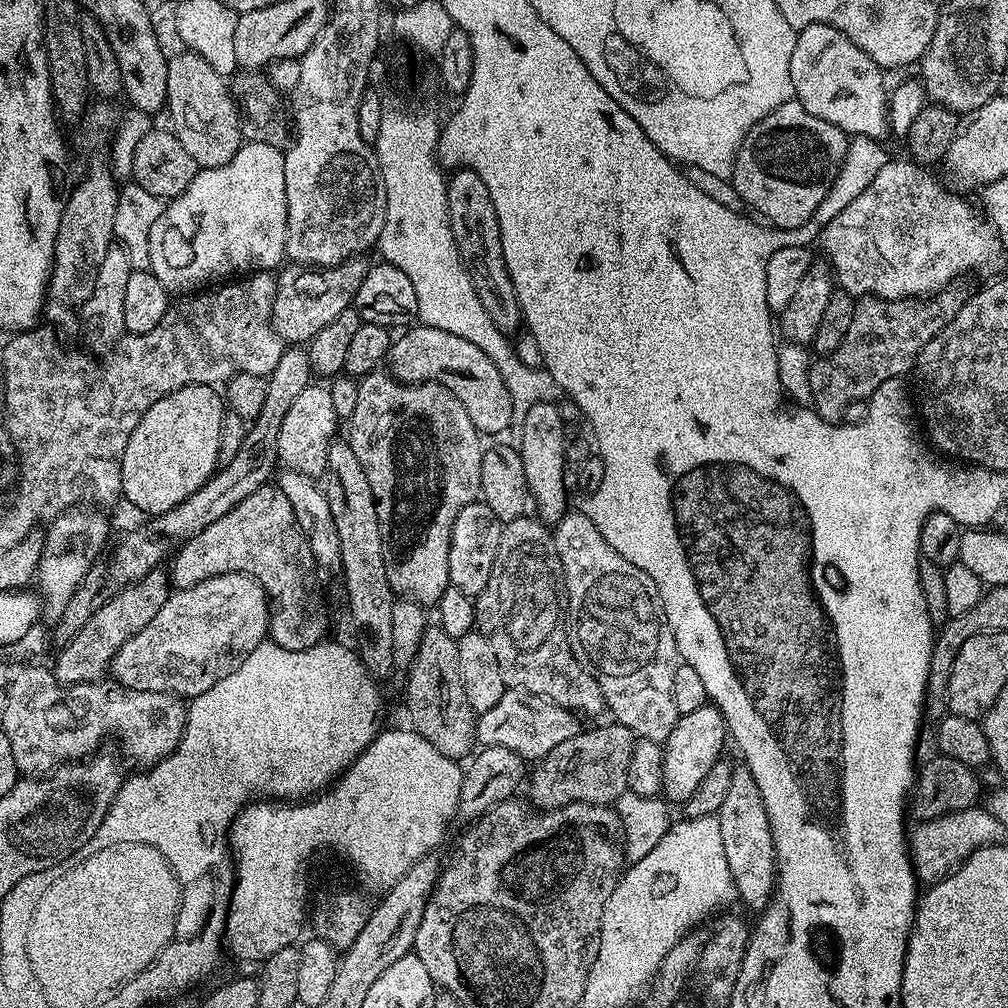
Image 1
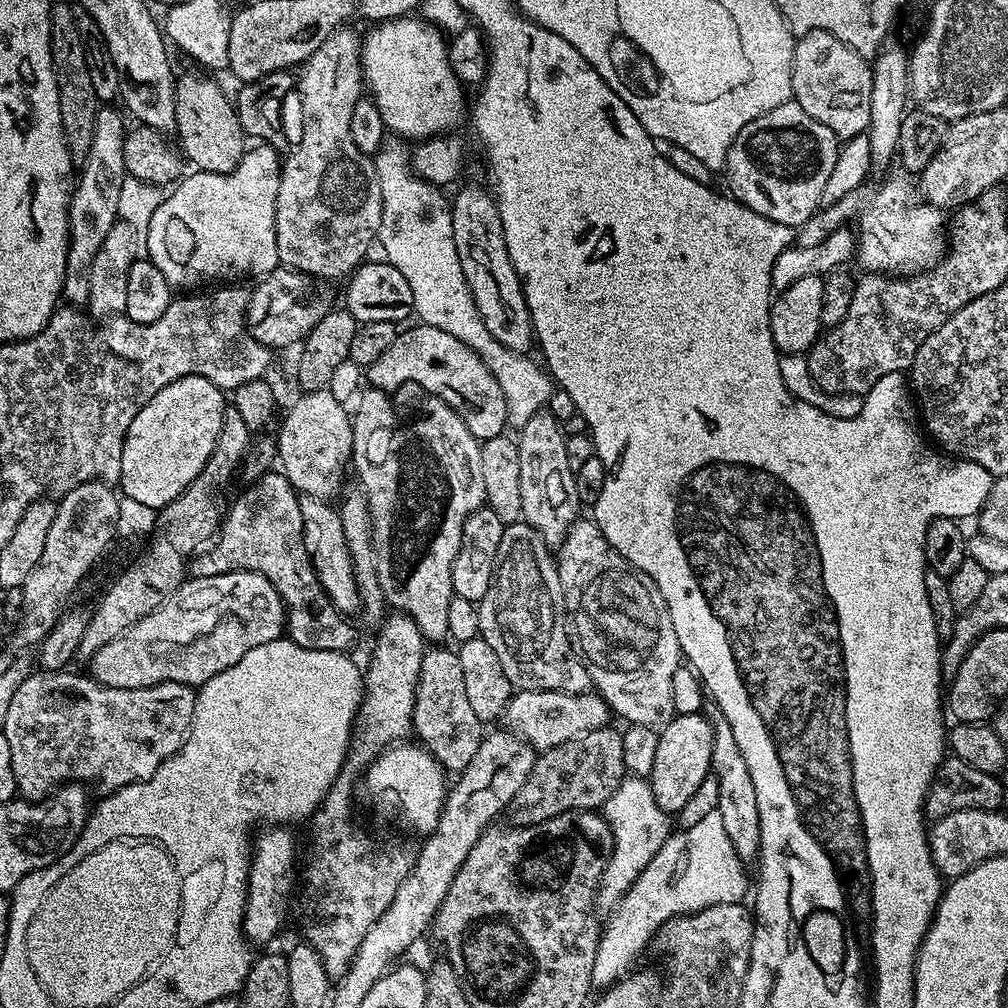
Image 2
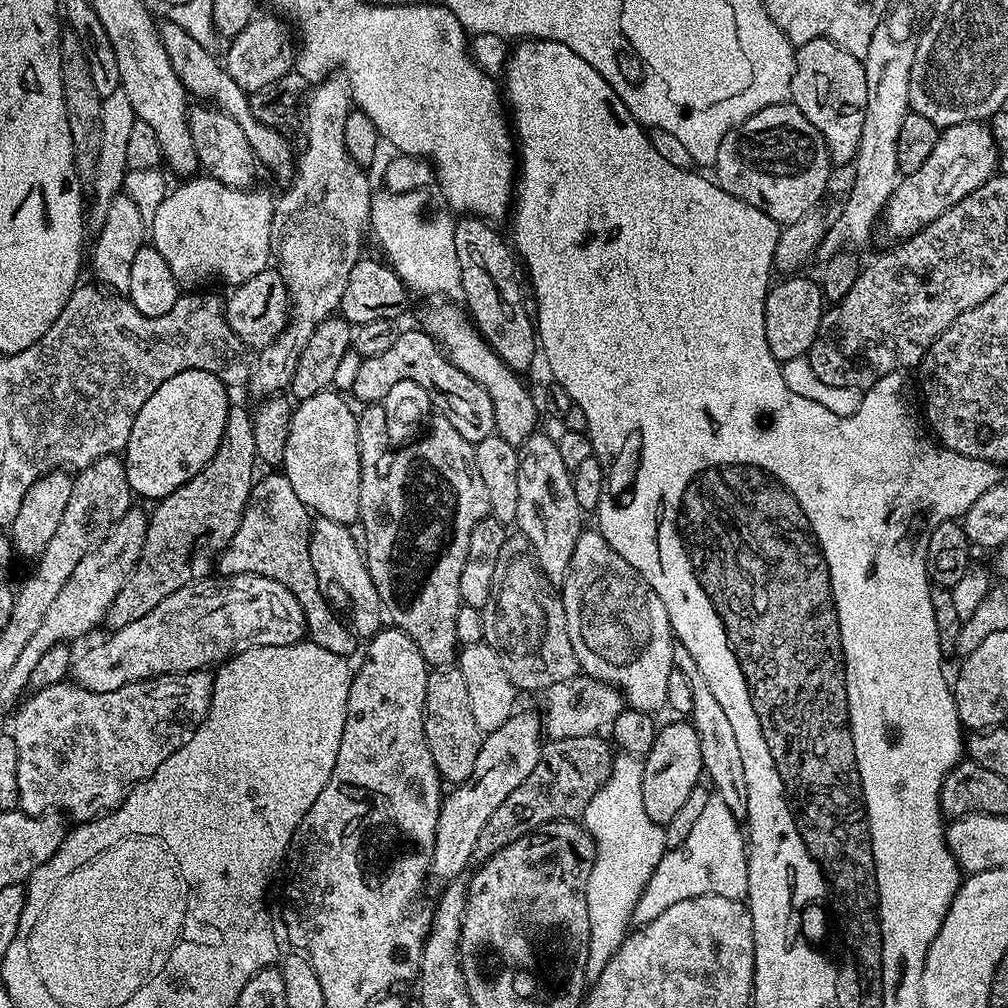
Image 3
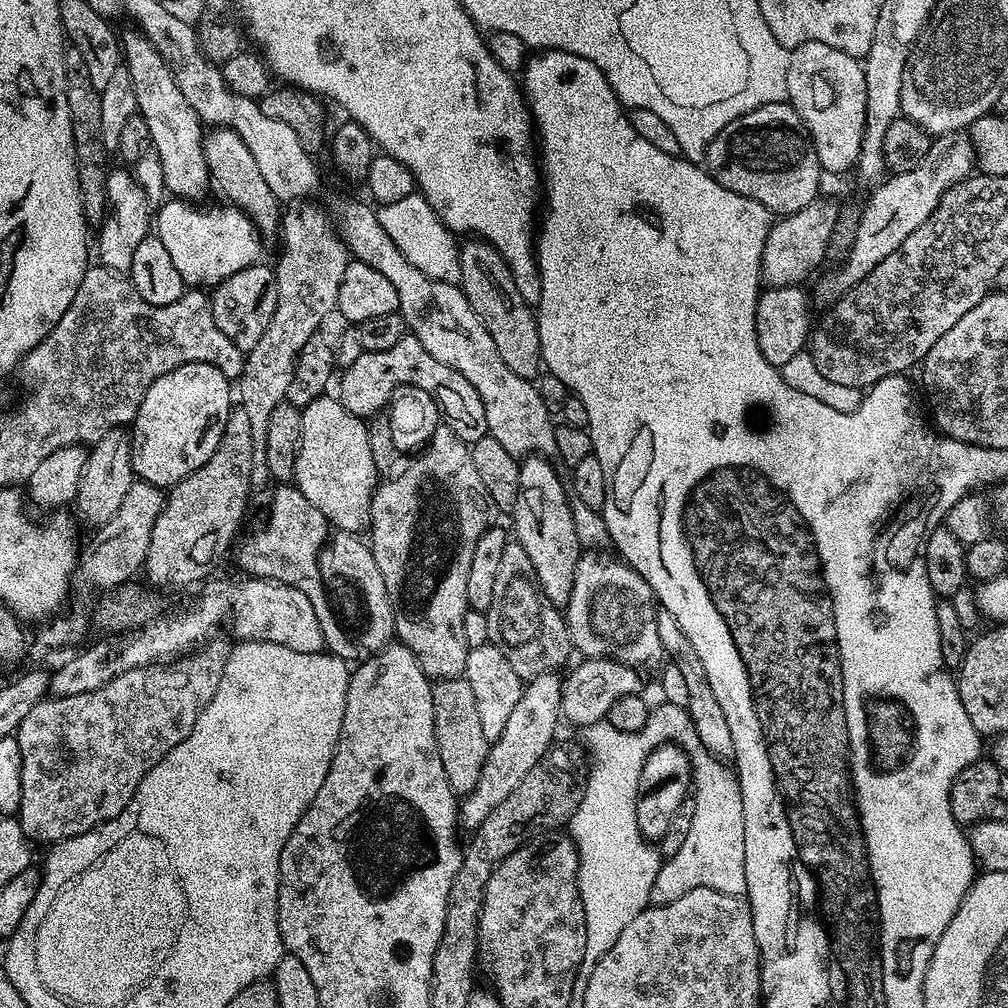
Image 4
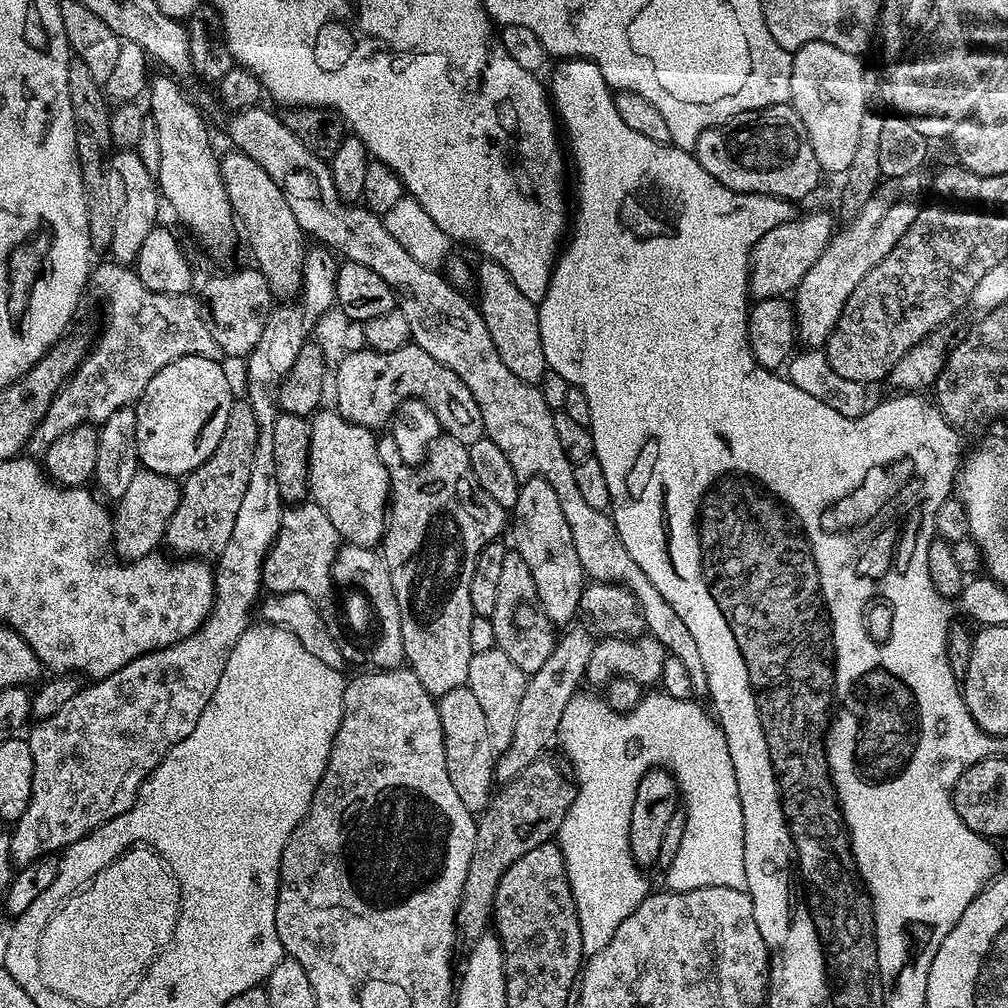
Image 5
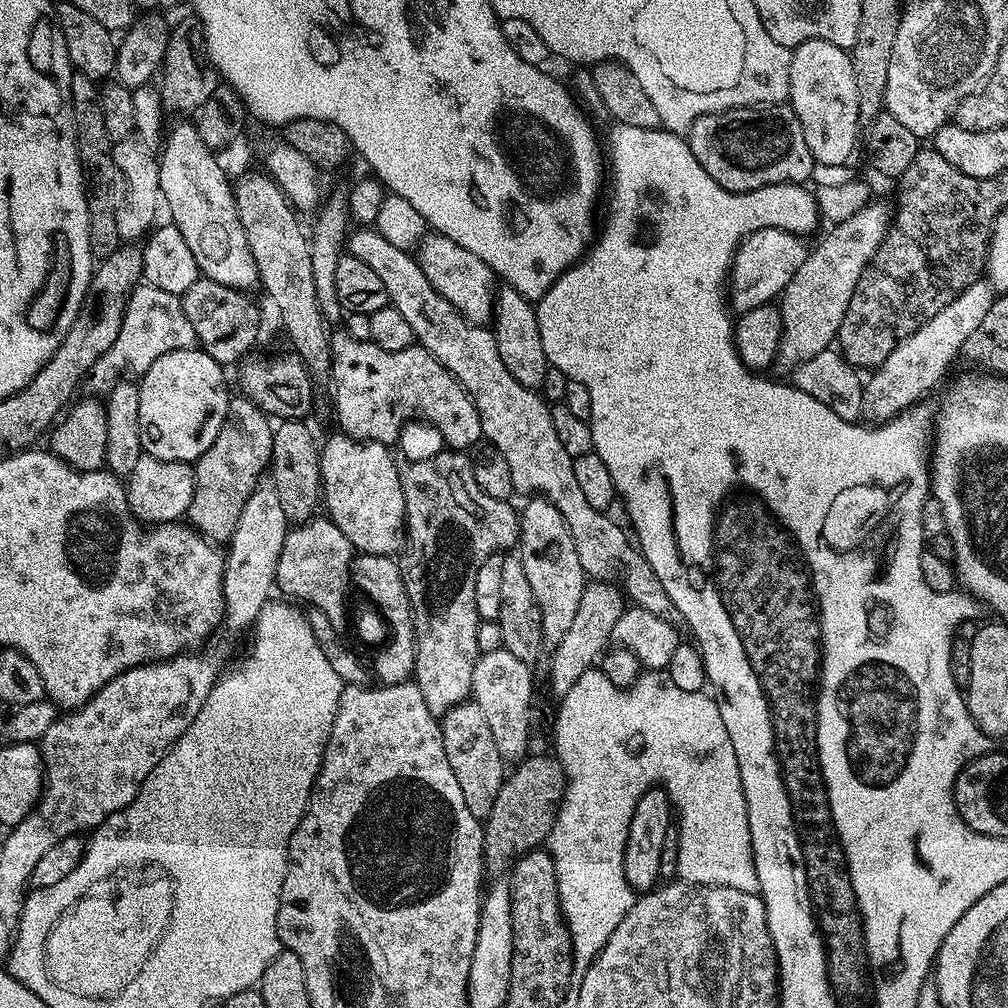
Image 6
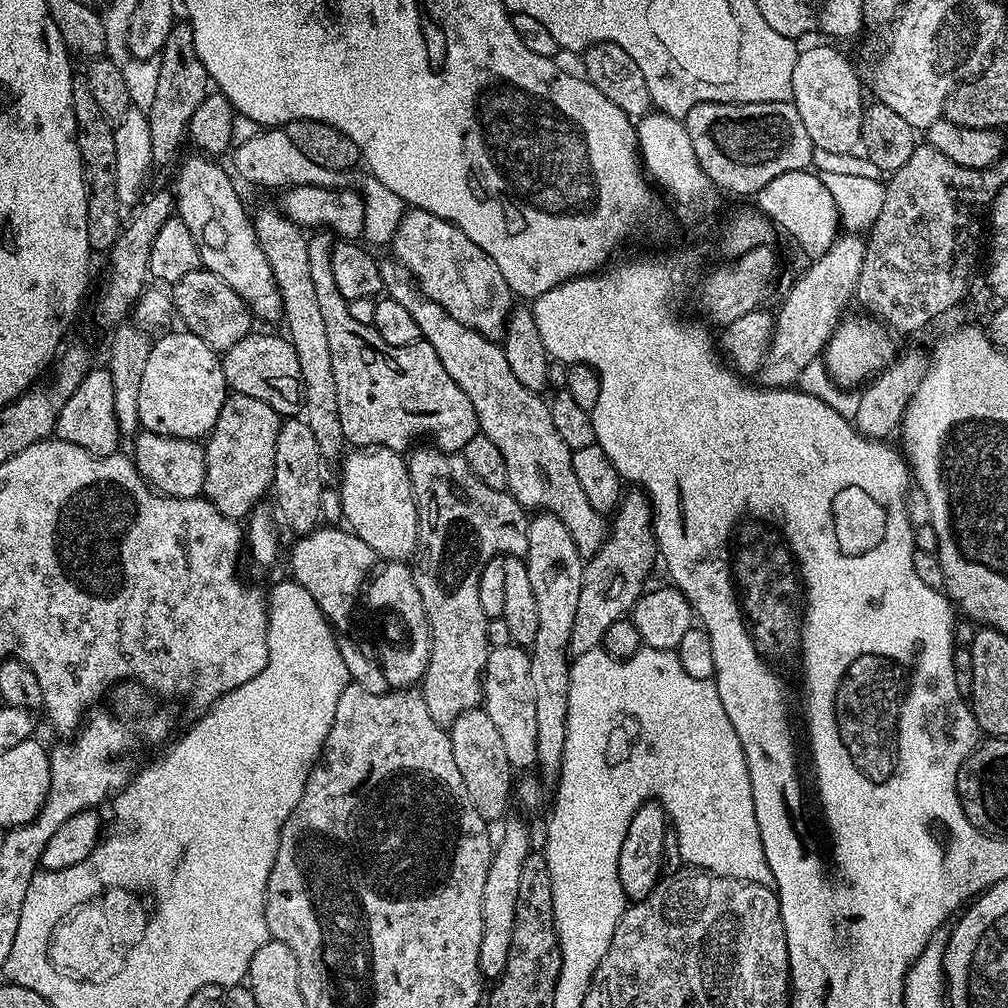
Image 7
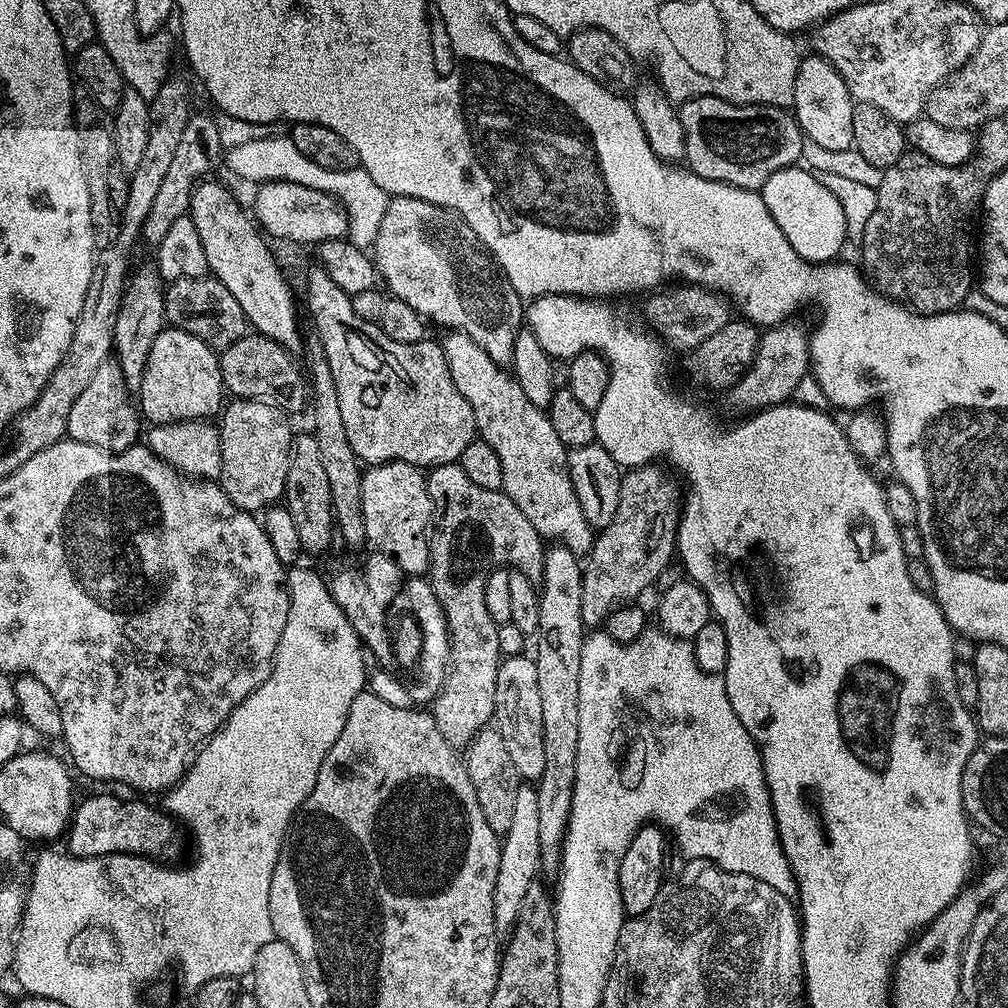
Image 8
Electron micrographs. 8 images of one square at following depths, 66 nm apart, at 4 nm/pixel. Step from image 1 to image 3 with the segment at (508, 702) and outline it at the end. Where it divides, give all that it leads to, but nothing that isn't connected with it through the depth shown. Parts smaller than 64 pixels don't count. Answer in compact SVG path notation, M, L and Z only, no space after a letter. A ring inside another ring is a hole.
M583 674L576 675L573 680L550 686L543 696L542 728L554 740L582 738L603 733L611 729L614 718L618 718L618 714L626 707L623 696L614 694L613 685Z

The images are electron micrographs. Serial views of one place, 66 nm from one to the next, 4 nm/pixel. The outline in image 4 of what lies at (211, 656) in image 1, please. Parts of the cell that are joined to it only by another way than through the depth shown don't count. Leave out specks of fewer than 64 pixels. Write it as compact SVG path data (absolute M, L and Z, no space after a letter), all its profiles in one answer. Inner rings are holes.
M212 578L203 585L204 593L196 600L193 608L180 612L177 616L157 615L151 622L143 625L139 630L133 631L129 640L120 644L120 652L108 656L108 648L104 644L96 644L77 656L72 656L60 669L50 676L50 692L58 698L70 698L74 694L86 694L98 690L102 685L110 682L116 676L126 670L141 668L147 664L168 662L173 658L186 656L189 652L195 652L205 642L213 639L216 632L223 626L224 620L232 619L232 632L237 641L261 640L278 646L286 646L290 650L299 652L323 652L325 651L322 638L322 626L318 626L318 614L314 614L314 606L310 606L310 598L302 594L302 590L294 590L294 586L276 584L272 580L257 580L255 578L240 578L244 580L216 580Z

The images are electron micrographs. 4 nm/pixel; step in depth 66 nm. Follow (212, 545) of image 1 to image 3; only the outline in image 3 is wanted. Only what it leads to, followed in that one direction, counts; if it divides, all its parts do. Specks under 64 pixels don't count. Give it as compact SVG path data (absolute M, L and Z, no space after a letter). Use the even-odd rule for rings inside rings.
M272 470L269 476L264 476L252 485L252 493L248 496L248 505L244 507L242 522L238 522L238 530L234 530L234 538L225 546L218 556L218 568L221 573L235 574L249 572L255 576L274 578L274 582L282 582L294 598L298 598L298 606L302 606L306 618L306 636L311 643L322 646L322 650L330 650L330 654L338 654L345 658L351 657L351 652L358 645L357 637L353 636L347 623L322 598L322 590L318 590L318 578L314 578L314 566L310 566L310 534L312 533L313 517L310 509L304 505L302 498L294 494L294 486L279 471Z

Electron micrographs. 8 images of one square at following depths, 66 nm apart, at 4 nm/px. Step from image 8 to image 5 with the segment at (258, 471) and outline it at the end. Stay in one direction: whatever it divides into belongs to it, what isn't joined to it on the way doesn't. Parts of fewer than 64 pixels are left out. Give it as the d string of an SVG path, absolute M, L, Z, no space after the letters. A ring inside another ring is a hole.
M247 402L233 403L230 418L226 418L226 430L222 430L222 442L187 476L183 477L180 499L172 508L172 517L164 529L163 543L169 544L180 558L215 558L230 542L234 530L234 518L238 518L238 505L246 494L246 482L250 482L250 461L254 458L254 446L258 446L258 424Z

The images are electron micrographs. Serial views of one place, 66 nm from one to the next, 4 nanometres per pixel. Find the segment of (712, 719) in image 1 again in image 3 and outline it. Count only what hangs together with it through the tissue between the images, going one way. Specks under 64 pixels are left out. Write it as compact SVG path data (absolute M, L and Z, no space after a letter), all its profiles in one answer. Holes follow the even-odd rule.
M676 718L673 724L668 724L659 729L654 738L654 746L650 746L647 756L642 760L644 769L642 770L642 778L640 779L640 789L642 790L643 809L646 810L646 818L650 818L650 822L667 826L674 818L674 814L678 814L678 809L686 802L686 797L690 794L690 790L697 787L701 783L704 763L702 762L702 746L698 744L698 734L694 730L694 726L687 719Z

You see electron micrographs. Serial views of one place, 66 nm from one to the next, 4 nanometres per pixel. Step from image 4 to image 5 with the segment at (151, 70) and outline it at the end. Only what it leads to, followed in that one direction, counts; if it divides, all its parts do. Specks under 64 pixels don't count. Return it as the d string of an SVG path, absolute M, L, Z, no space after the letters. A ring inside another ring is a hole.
M153 75L146 92L146 108L156 127L158 150L162 154L158 191L163 203L172 207L173 214L188 224L201 246L218 260L231 254L232 243L236 240L232 233L234 217L220 173L220 160L217 154L212 153L212 140L199 110L184 97L183 90L176 85L179 83L171 75L163 75Z

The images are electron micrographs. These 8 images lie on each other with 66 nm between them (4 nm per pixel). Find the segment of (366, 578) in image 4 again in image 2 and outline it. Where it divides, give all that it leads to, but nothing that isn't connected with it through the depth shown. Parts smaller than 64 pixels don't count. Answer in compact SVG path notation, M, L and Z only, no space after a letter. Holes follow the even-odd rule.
M301 495L299 499L302 510L302 538L306 542L306 554L310 554L310 562L314 566L322 590L328 595L337 612L349 614L348 612L357 611L358 597L356 583L352 577L350 549L346 546L346 534L342 534L339 511L329 501L320 500L316 496Z

